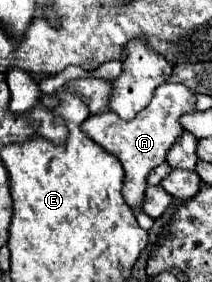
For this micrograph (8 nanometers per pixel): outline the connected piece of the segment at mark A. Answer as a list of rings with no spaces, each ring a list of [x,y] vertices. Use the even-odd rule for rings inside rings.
[[[163,83],[155,89],[153,99],[147,105],[147,109],[137,113],[131,121],[123,121],[115,113],[107,111],[107,113],[101,113],[101,115],[89,115],[81,125],[81,129],[95,143],[99,143],[105,151],[109,151],[111,155],[115,155],[121,161],[121,165],[125,169],[123,197],[131,205],[131,209],[135,211],[135,217],[137,217],[139,225],[145,231],[149,231],[153,227],[153,219],[147,217],[139,209],[139,203],[143,201],[143,193],[145,193],[145,187],[147,187],[147,175],[149,175],[151,169],[155,169],[157,165],[161,165],[165,161],[167,151],[171,149],[171,145],[183,133],[179,117],[183,113],[191,113],[191,111],[195,111],[195,93],[189,91],[185,85],[179,85],[179,83]]]

